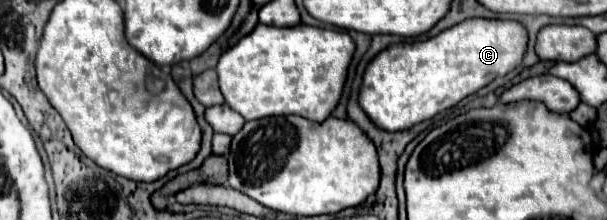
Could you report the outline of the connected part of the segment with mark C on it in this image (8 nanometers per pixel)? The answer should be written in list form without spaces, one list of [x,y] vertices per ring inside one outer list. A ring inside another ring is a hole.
[[[468,18],[434,38],[392,44],[368,64],[360,88],[360,106],[376,126],[388,132],[410,128],[456,106],[494,78],[512,72],[520,66],[526,46],[526,28],[516,20],[498,18]]]

